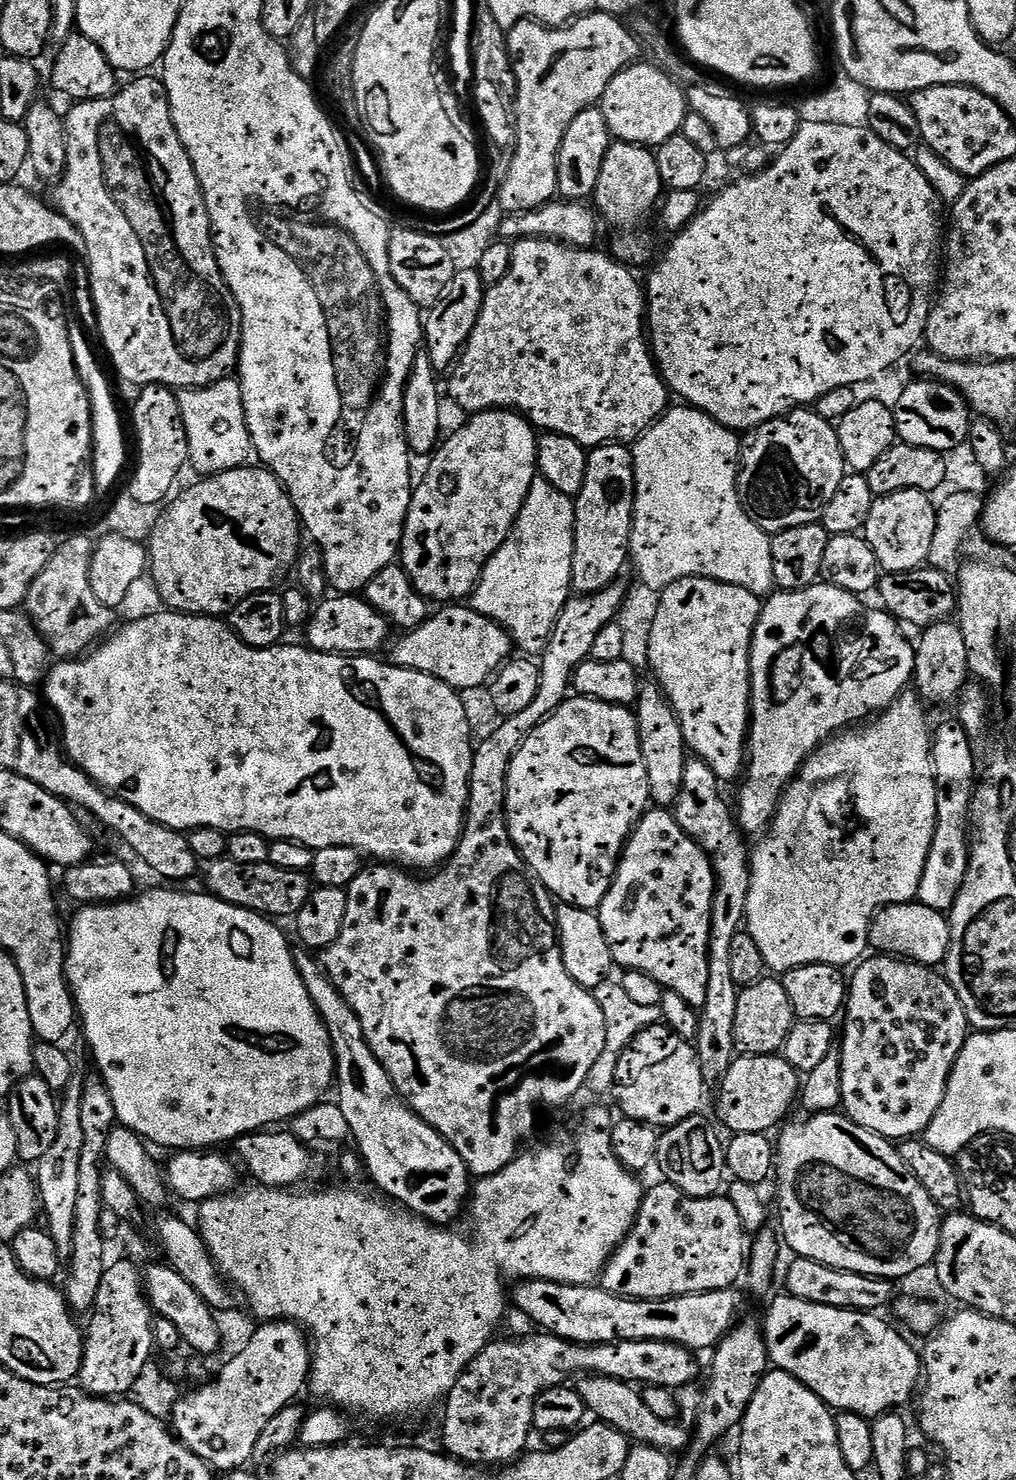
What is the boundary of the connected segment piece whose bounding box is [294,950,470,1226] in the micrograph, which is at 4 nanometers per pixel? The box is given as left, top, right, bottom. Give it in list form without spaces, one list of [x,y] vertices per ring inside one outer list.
[[[300,950],[295,953],[296,969],[306,986],[306,994],[310,994],[310,1002],[320,1012],[320,1019],[328,1028],[328,1041],[332,1043],[332,1059],[334,1061],[334,1092],[342,1114],[346,1118],[351,1139],[356,1139],[355,1151],[359,1159],[368,1167],[368,1176],[385,1192],[383,1195],[389,1201],[403,1206],[407,1211],[421,1216],[429,1224],[448,1226],[460,1216],[460,1211],[465,1211],[466,1201],[470,1196],[470,1173],[462,1162],[458,1150],[450,1146],[429,1124],[403,1100],[394,1086],[394,1082],[378,1062],[378,1058],[370,1050],[364,1037],[362,1024],[354,1014],[352,1007],[342,998],[340,991],[334,987],[324,973],[323,965],[316,960],[311,951]]]

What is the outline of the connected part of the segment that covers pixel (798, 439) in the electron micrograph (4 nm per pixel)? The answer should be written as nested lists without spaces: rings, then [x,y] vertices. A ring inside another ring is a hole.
[[[800,406],[743,433],[736,473],[736,493],[740,496],[744,513],[761,530],[775,534],[794,526],[817,523],[821,519],[824,503],[834,494],[838,482],[845,474],[844,455],[835,427],[822,419],[816,411]]]

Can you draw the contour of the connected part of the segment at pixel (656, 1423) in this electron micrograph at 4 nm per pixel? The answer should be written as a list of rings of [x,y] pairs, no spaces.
[[[584,1374],[575,1381],[574,1387],[576,1393],[582,1398],[585,1409],[591,1415],[593,1412],[596,1415],[593,1417],[599,1423],[616,1428],[633,1441],[649,1444],[651,1448],[657,1448],[669,1454],[679,1453],[690,1442],[689,1429],[684,1429],[676,1420],[663,1420],[655,1416],[646,1406],[644,1396],[641,1393],[636,1393],[639,1391],[624,1380],[615,1380],[609,1376]]]

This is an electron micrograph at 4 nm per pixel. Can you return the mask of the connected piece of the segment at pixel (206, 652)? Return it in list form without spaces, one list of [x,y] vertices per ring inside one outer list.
[[[175,610],[163,611],[156,612],[153,616],[144,616],[141,620],[132,620],[125,628],[118,629],[119,627],[117,627],[107,639],[97,643],[83,658],[61,659],[59,661],[61,664],[54,665],[55,663],[53,663],[43,677],[42,685],[44,684],[44,692],[42,691],[42,696],[46,701],[47,707],[49,704],[56,711],[57,718],[60,719],[60,732],[64,735],[64,740],[62,739],[63,751],[68,759],[73,764],[78,765],[98,787],[105,788],[113,796],[130,802],[130,806],[142,810],[142,814],[146,814],[146,818],[150,818],[154,822],[162,822],[162,826],[170,826],[182,833],[187,833],[194,828],[217,828],[219,832],[225,834],[257,832],[258,835],[267,838],[269,841],[294,840],[297,844],[304,844],[313,850],[325,848],[326,846],[346,846],[347,848],[355,848],[357,852],[365,857],[373,856],[376,859],[373,861],[395,862],[397,865],[403,866],[408,870],[420,870],[416,868],[432,868],[428,870],[436,870],[451,856],[452,851],[456,849],[457,844],[460,842],[460,834],[466,823],[468,781],[472,777],[472,753],[474,751],[473,741],[468,741],[468,712],[464,709],[463,702],[460,701],[461,693],[457,689],[451,688],[446,682],[442,682],[425,672],[419,672],[413,668],[399,668],[385,662],[383,659],[373,658],[368,654],[317,652],[308,646],[303,646],[304,648],[291,648],[287,642],[271,648],[255,648],[238,639],[223,619]]]

